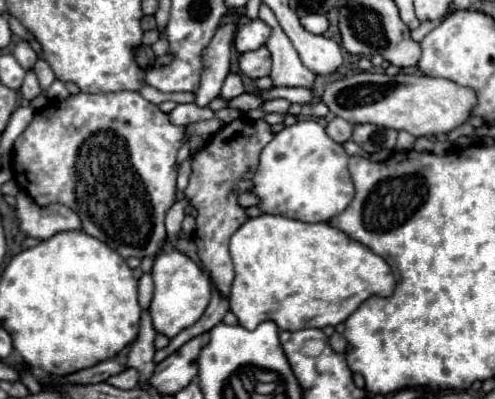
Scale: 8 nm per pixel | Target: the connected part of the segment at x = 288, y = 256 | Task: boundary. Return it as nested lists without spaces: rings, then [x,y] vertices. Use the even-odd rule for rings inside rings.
[[[284,215],[252,217],[232,235],[230,255],[236,271],[230,293],[230,311],[246,329],[256,329],[264,319],[272,319],[284,331],[296,331],[306,325],[320,329],[338,325],[354,313],[364,299],[372,295],[388,297],[396,285],[390,265],[380,255],[374,255],[368,247],[350,239],[330,223],[302,223]],[[320,271],[348,271],[348,275],[320,275]]]

